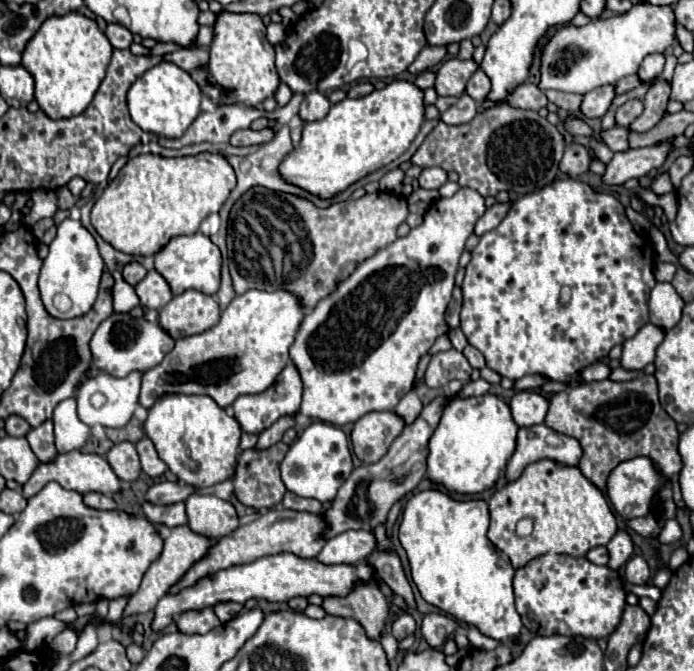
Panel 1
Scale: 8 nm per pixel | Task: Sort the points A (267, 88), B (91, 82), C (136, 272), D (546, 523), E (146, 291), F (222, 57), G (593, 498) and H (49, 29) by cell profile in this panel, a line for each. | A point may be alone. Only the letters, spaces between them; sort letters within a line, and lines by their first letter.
A F
B H
C
D G
E

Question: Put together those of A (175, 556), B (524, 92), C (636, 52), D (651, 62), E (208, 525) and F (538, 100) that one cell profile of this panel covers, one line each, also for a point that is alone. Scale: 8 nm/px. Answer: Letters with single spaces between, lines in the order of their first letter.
A
B F
C
D
E

